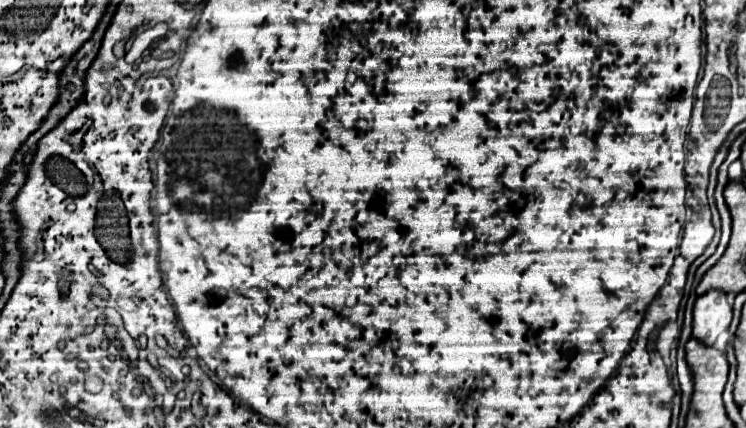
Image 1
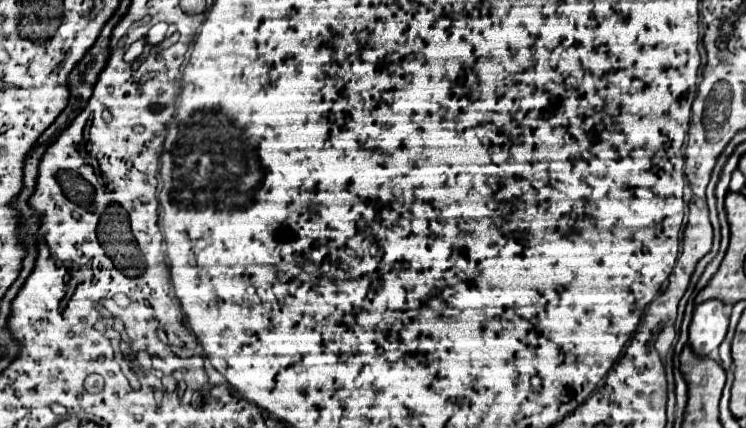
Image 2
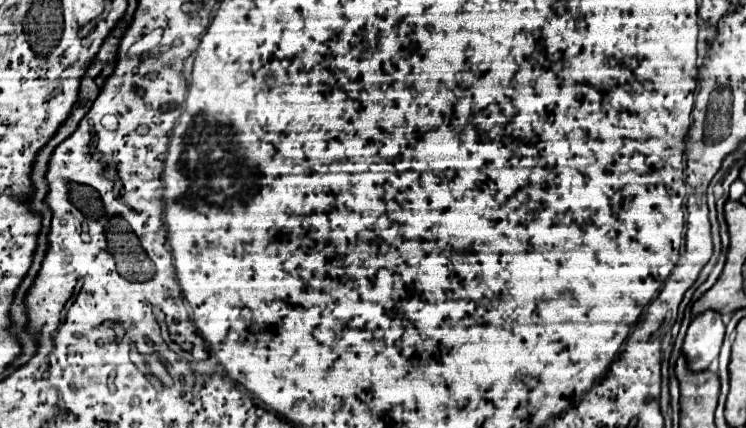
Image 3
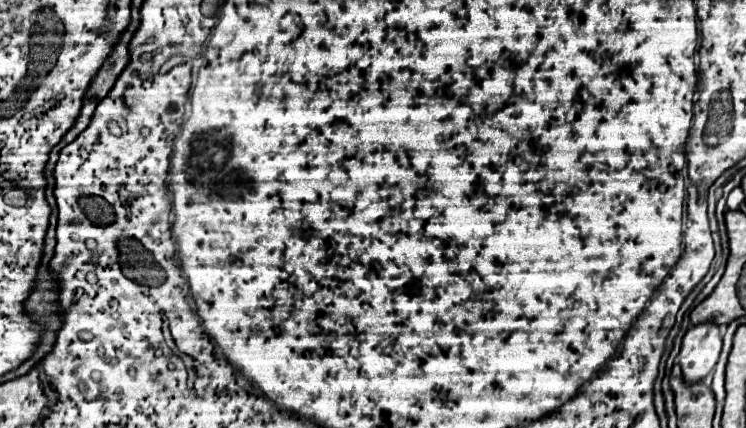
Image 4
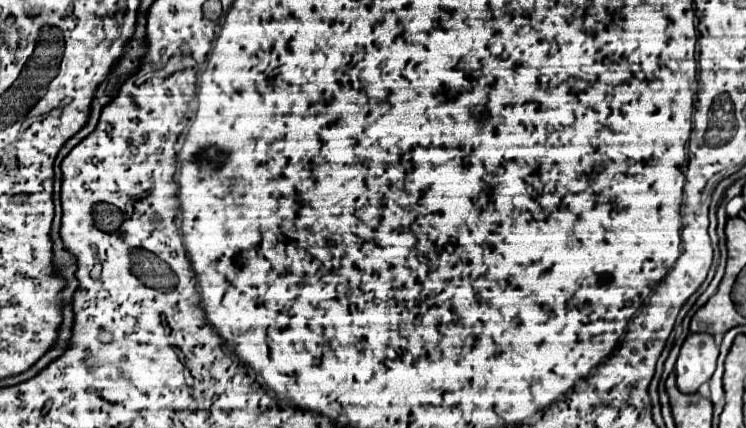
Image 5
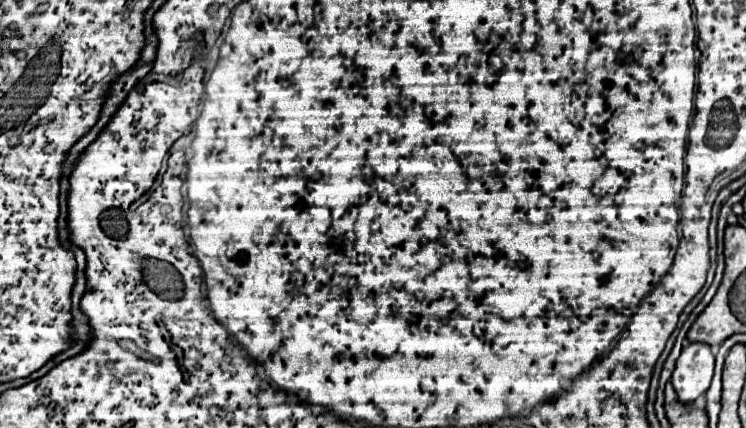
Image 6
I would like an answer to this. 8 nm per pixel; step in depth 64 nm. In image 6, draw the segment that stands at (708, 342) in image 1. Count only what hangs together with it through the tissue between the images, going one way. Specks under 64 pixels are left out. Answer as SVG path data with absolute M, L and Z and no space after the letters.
M688 344L672 374L672 386L676 396L684 404L694 404L710 386L714 374L714 354L710 346Z

